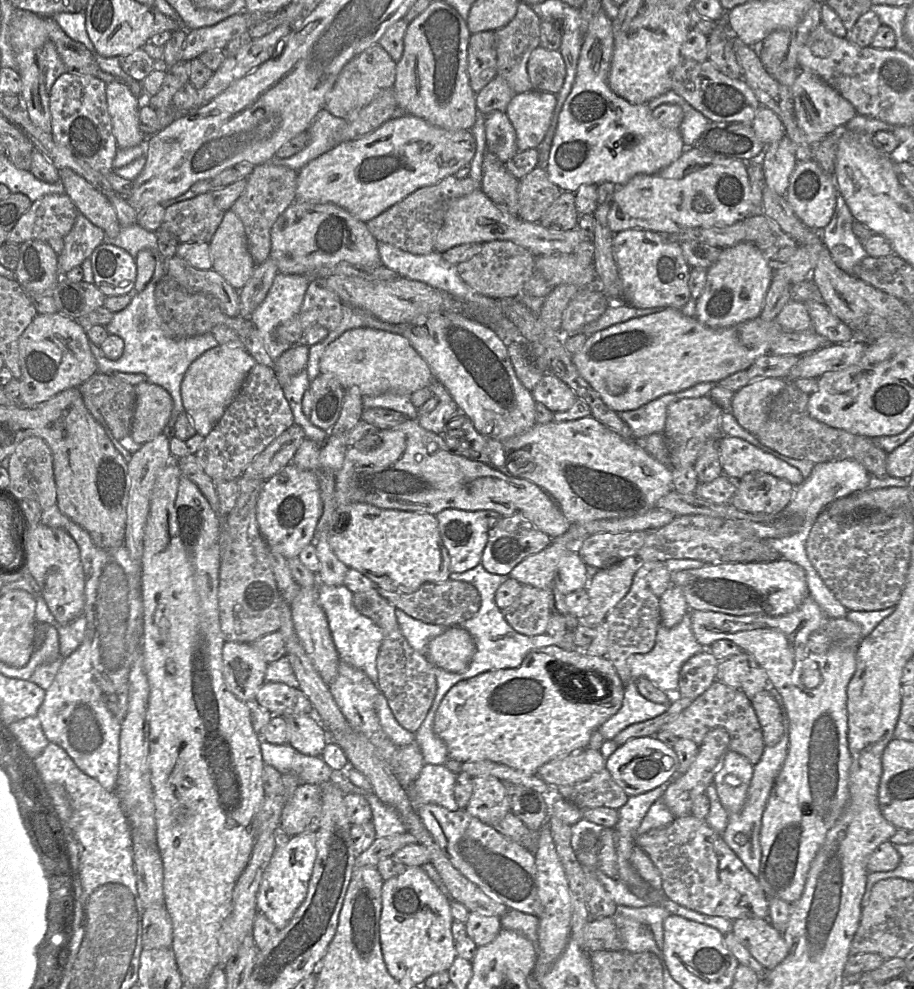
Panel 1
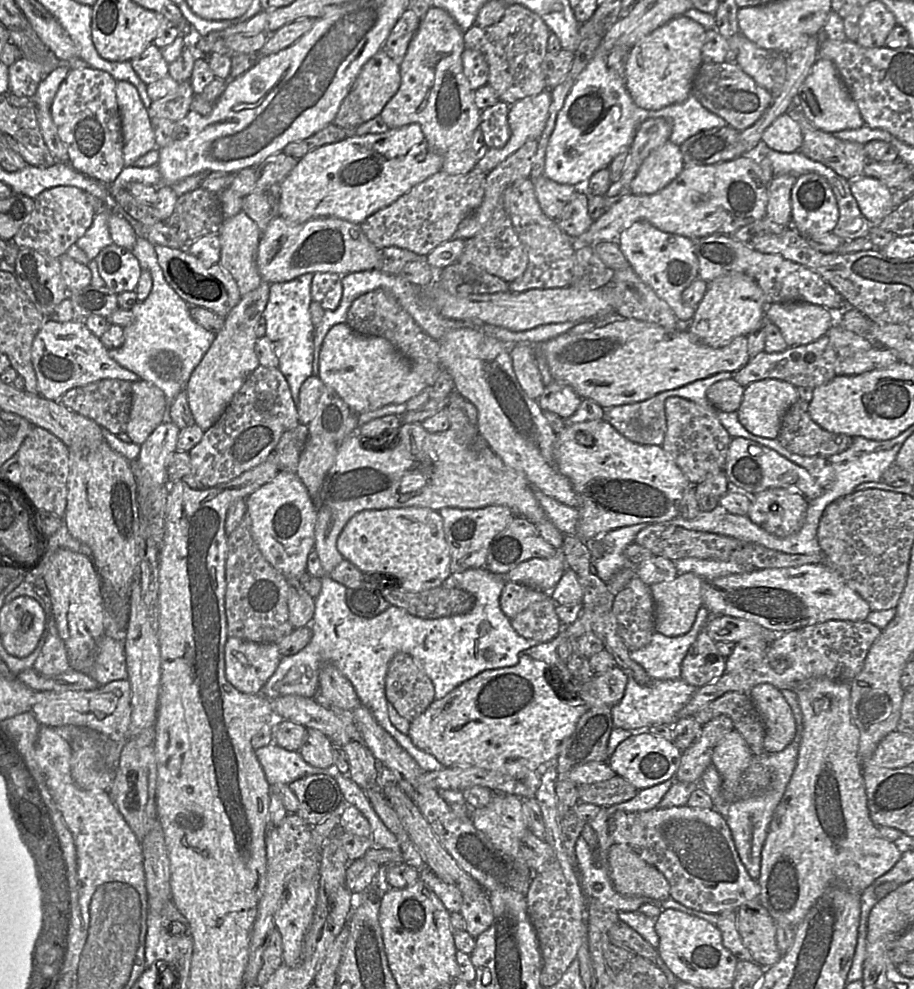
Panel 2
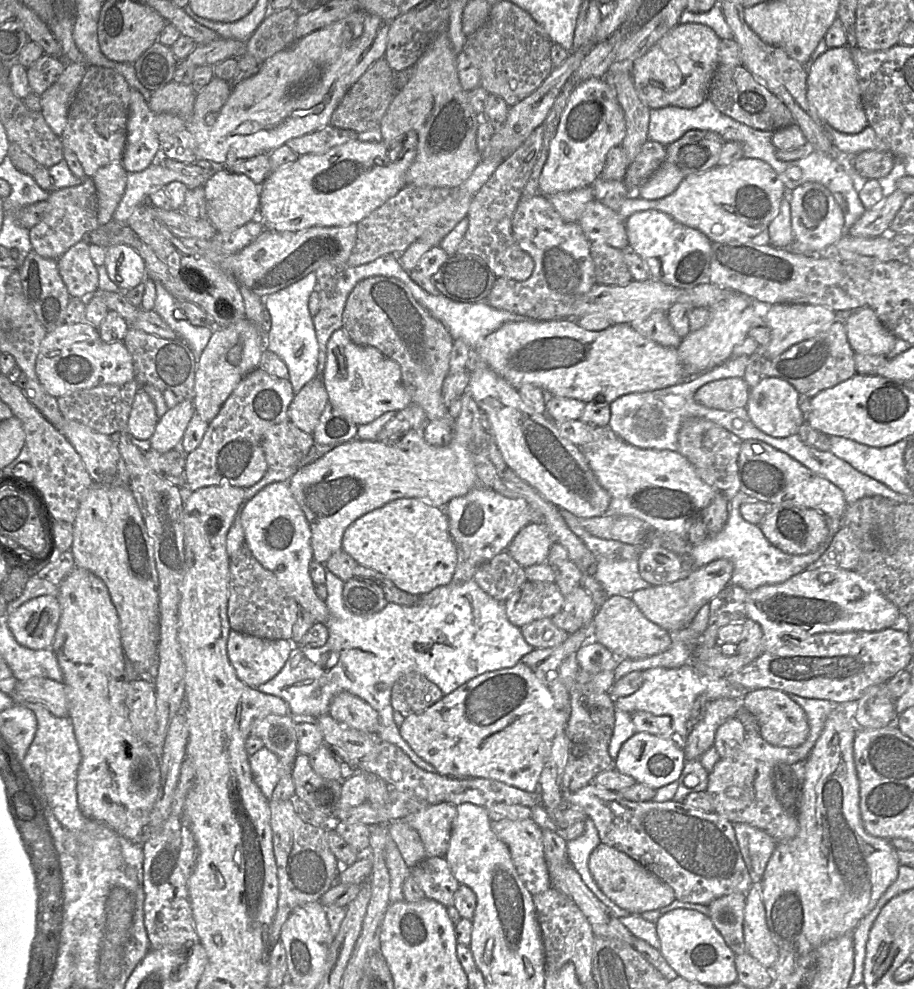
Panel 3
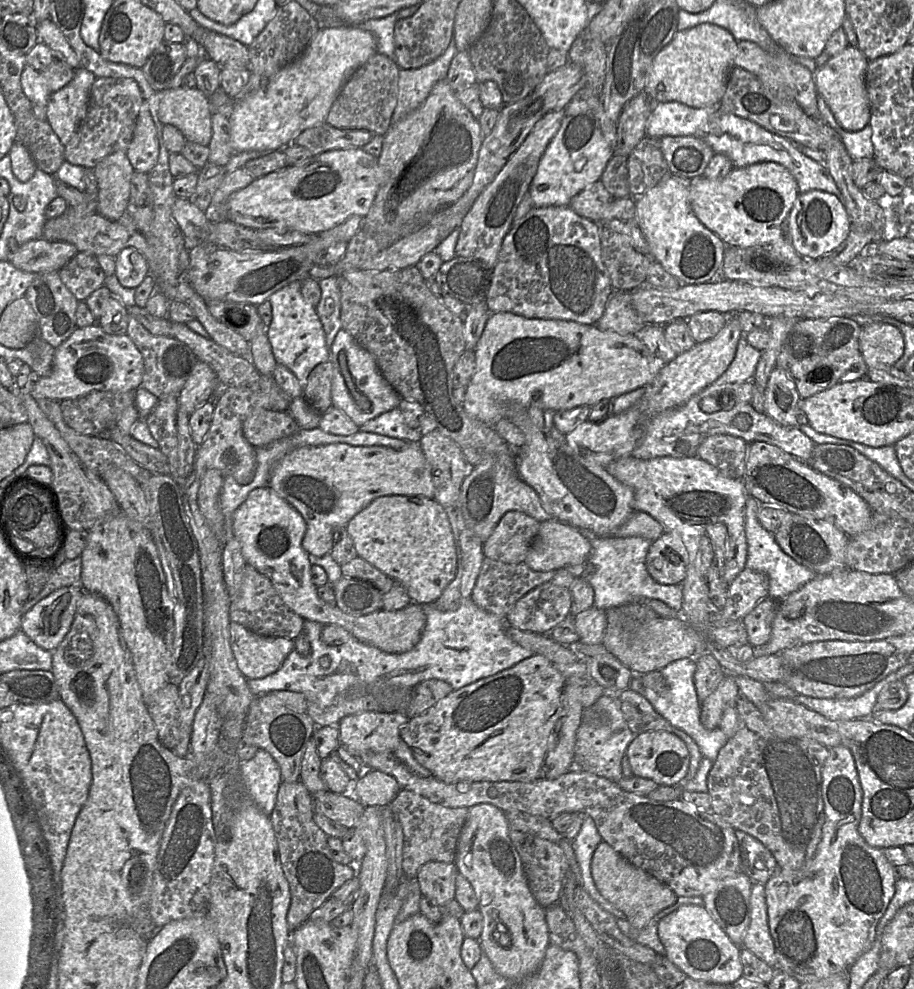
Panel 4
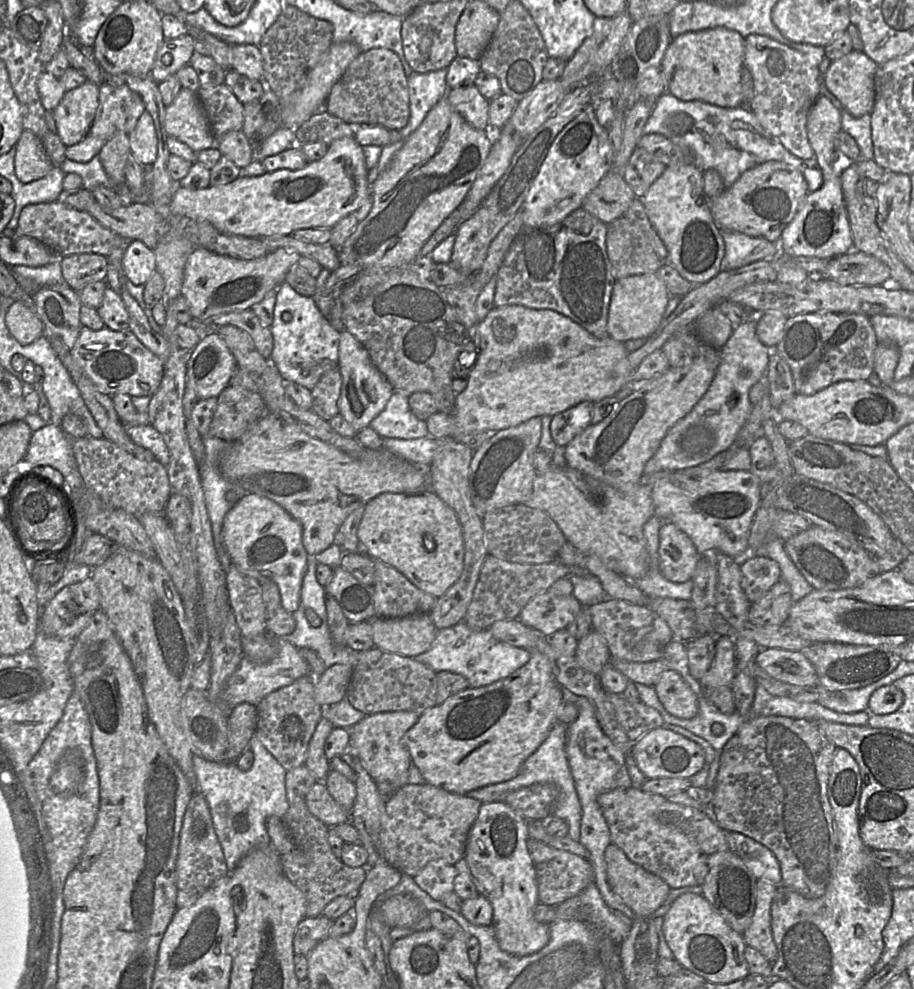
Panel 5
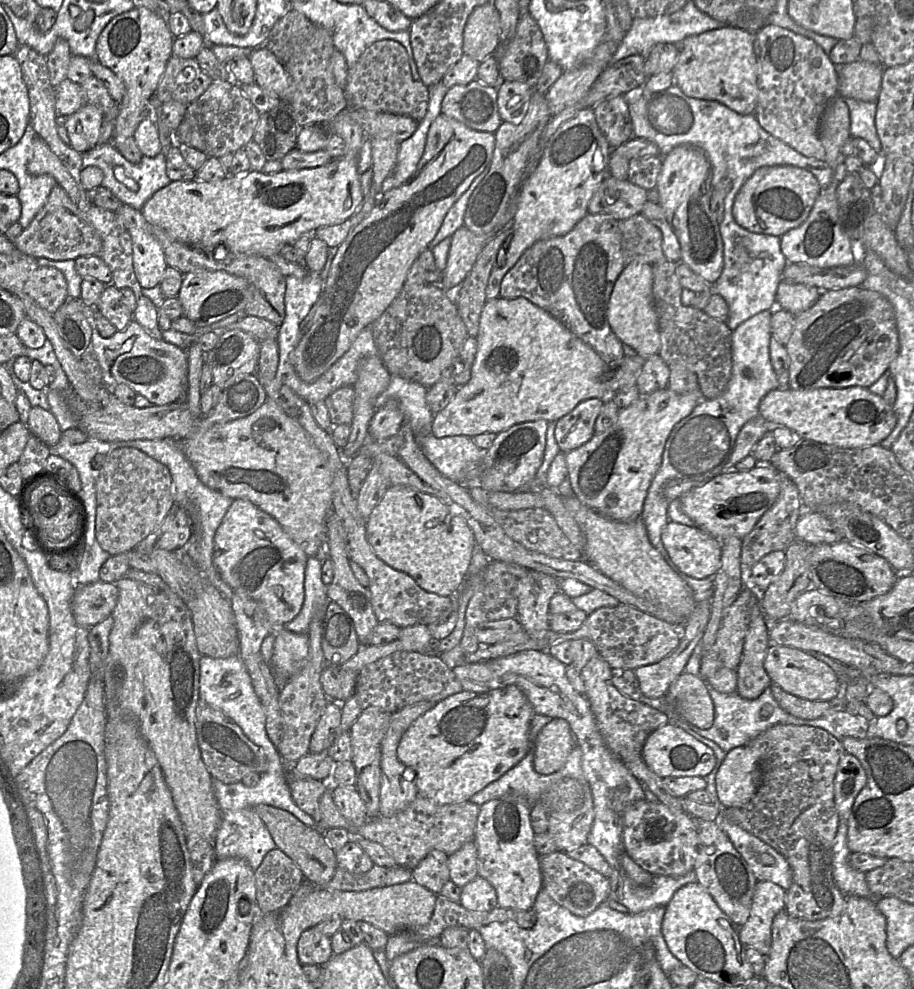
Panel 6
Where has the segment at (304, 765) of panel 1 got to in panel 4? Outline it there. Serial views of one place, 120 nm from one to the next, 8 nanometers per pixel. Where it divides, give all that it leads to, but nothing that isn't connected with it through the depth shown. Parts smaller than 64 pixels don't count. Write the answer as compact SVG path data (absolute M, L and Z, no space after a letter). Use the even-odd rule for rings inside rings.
M258 749L253 758L240 762L239 770L247 796L270 817L282 783L278 763L267 751Z

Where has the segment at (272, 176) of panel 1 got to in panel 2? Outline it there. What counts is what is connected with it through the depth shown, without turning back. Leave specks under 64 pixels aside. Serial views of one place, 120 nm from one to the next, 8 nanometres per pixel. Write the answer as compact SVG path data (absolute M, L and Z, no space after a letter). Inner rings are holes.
M281 152L255 167L257 182L253 191L243 198L242 211L257 224L260 238L269 222L279 215L281 184L297 161Z

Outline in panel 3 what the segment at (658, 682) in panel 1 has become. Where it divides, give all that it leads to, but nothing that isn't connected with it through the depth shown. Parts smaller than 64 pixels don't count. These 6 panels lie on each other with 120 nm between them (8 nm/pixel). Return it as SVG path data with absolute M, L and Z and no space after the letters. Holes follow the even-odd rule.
M709 602L704 604L691 624L672 635L671 646L664 652L640 658L618 658L614 670L614 682L628 673L645 671L652 668L678 668L690 662L692 651L697 644L697 639L704 632L710 613Z

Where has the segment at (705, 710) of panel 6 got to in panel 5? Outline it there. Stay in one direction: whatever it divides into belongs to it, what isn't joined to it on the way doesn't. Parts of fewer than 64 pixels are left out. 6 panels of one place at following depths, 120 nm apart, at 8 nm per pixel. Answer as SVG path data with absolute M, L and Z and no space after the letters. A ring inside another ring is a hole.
M674 670L663 672L654 688L670 714L681 719L691 719L698 714L697 696L678 672Z

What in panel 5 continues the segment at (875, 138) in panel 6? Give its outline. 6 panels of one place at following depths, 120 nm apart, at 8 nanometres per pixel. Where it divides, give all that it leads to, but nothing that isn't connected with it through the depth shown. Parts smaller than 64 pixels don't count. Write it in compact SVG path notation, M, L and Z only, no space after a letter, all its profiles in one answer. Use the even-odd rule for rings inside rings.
M823 77L820 80L820 95L826 96L832 104L841 112L842 130L851 135L860 149L860 159L874 159L874 147L872 142L871 114L863 115L859 118L853 117L841 104L841 102L831 94L824 85Z

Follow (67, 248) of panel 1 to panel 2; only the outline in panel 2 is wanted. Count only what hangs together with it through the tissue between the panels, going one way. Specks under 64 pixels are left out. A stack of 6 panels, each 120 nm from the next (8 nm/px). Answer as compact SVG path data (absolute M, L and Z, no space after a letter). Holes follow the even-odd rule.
M108 206L98 210L93 218L91 226L86 233L76 241L76 245L84 251L89 260L95 259L99 252L113 244L108 228L108 218L115 207Z

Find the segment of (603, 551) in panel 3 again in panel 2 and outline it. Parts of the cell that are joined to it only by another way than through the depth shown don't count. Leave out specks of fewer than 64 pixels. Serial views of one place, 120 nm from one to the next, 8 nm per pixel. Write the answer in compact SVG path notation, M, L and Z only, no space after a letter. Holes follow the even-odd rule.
M533 488L535 498L544 509L551 522L564 534L576 535L579 521L578 508L565 505L556 499L544 494L537 488Z

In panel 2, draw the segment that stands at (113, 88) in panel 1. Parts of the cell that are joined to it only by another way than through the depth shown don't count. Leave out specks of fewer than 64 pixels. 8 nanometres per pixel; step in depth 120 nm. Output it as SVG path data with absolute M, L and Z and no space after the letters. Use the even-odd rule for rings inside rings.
M117 81L115 91L121 116L124 164L133 166L141 156L156 148L151 117L133 84Z

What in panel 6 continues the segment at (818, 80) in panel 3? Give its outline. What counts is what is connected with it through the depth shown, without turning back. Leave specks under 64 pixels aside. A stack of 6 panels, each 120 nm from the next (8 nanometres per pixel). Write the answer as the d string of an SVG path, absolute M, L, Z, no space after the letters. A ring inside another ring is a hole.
M860 59L838 69L838 94L864 102L876 102L880 95L883 70L882 65L864 62Z

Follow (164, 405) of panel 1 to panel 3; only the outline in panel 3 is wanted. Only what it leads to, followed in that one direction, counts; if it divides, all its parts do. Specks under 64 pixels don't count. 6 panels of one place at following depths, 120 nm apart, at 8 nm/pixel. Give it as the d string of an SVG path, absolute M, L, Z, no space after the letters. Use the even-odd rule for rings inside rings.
M140 387L135 395L126 432L139 440L150 440L159 418L150 395Z

